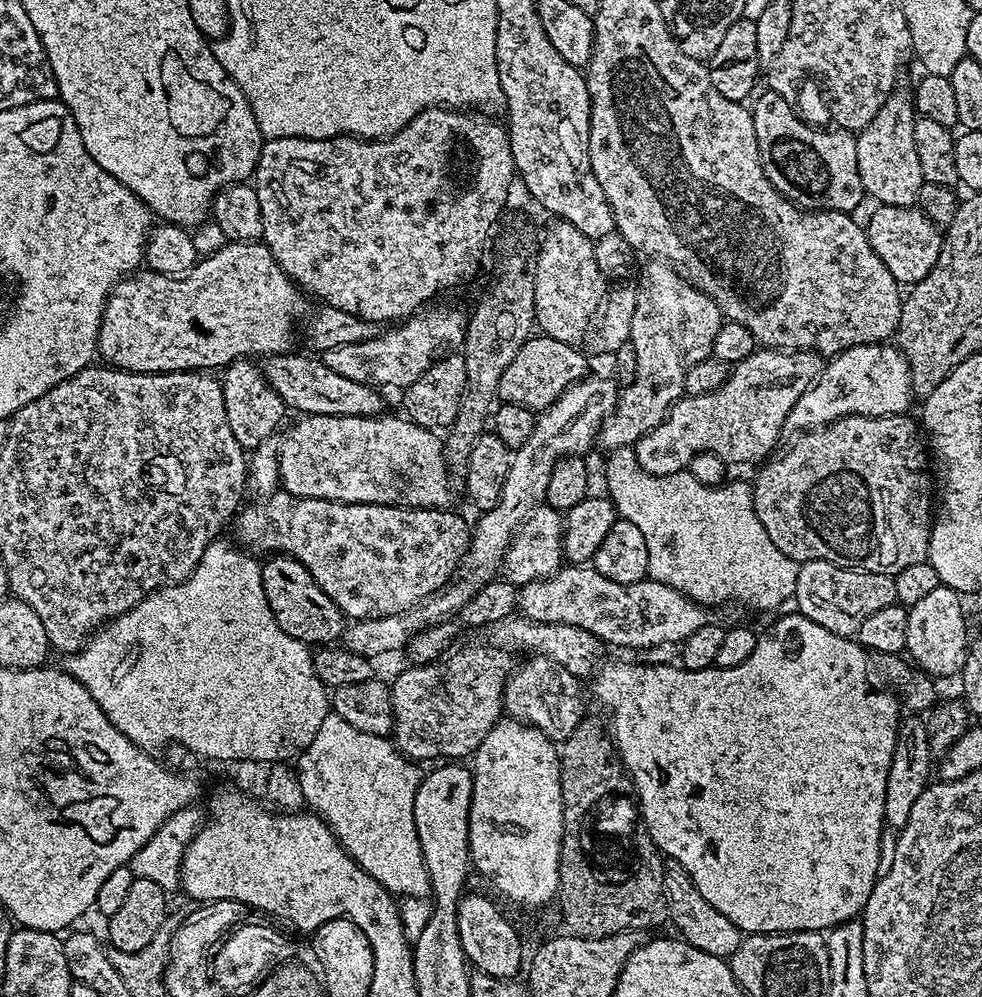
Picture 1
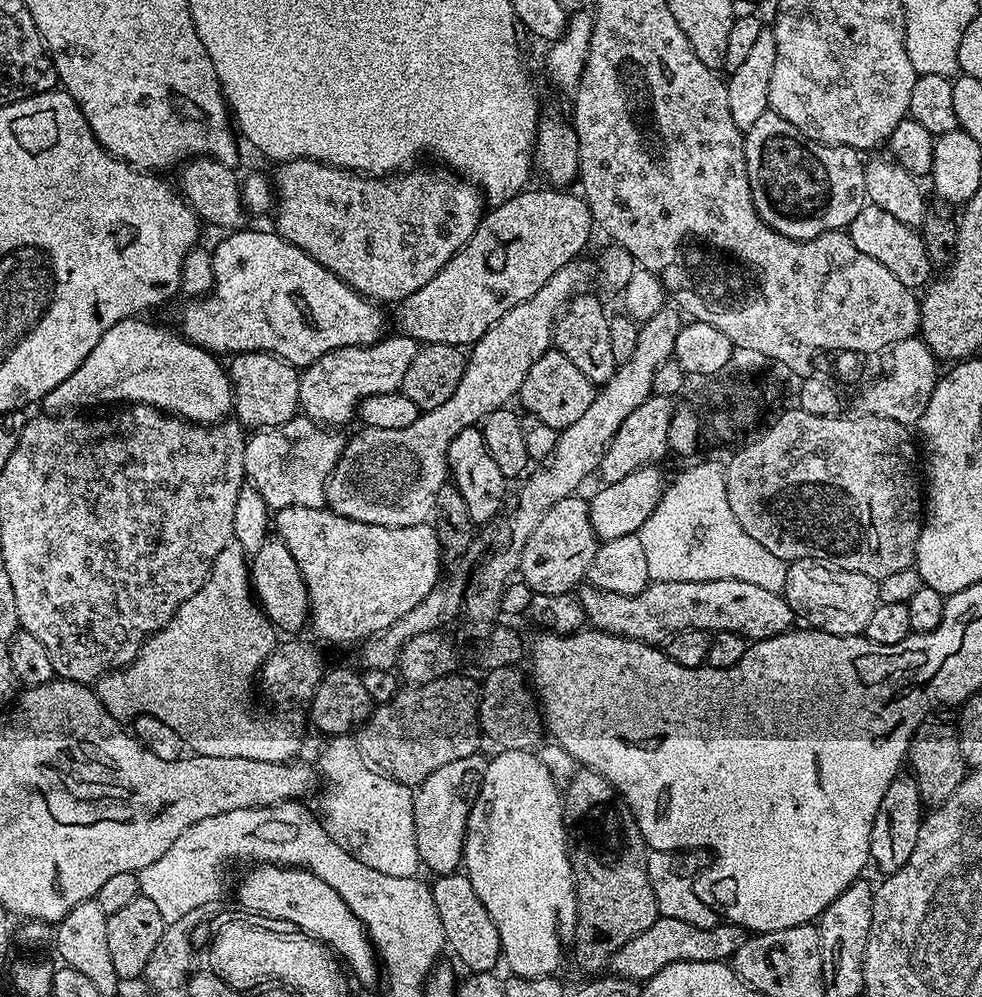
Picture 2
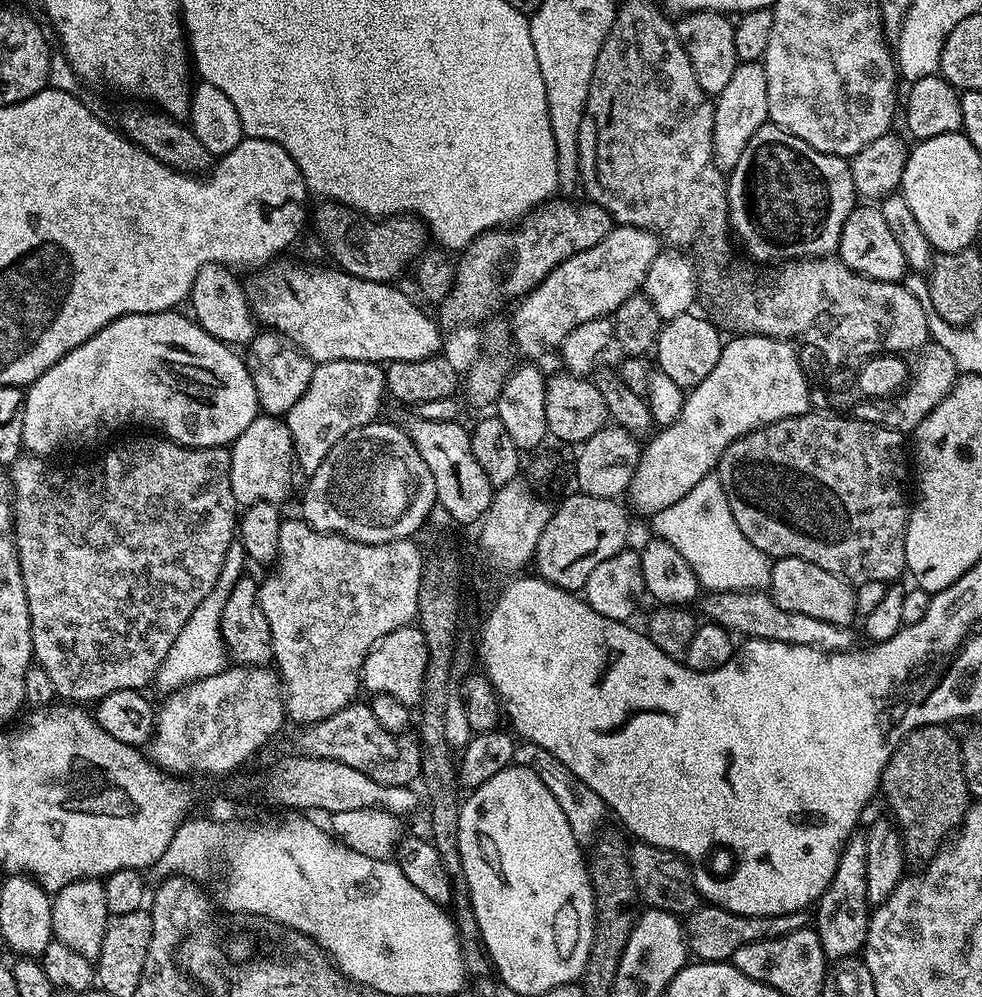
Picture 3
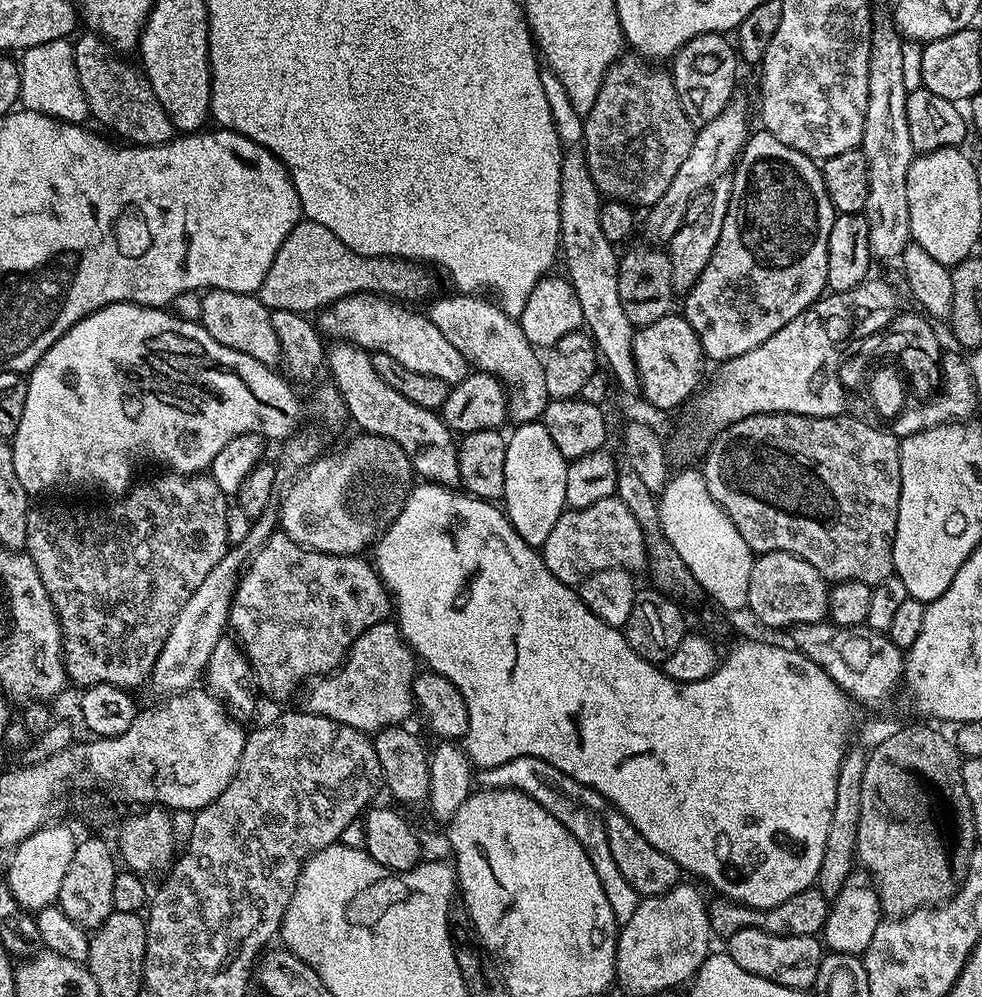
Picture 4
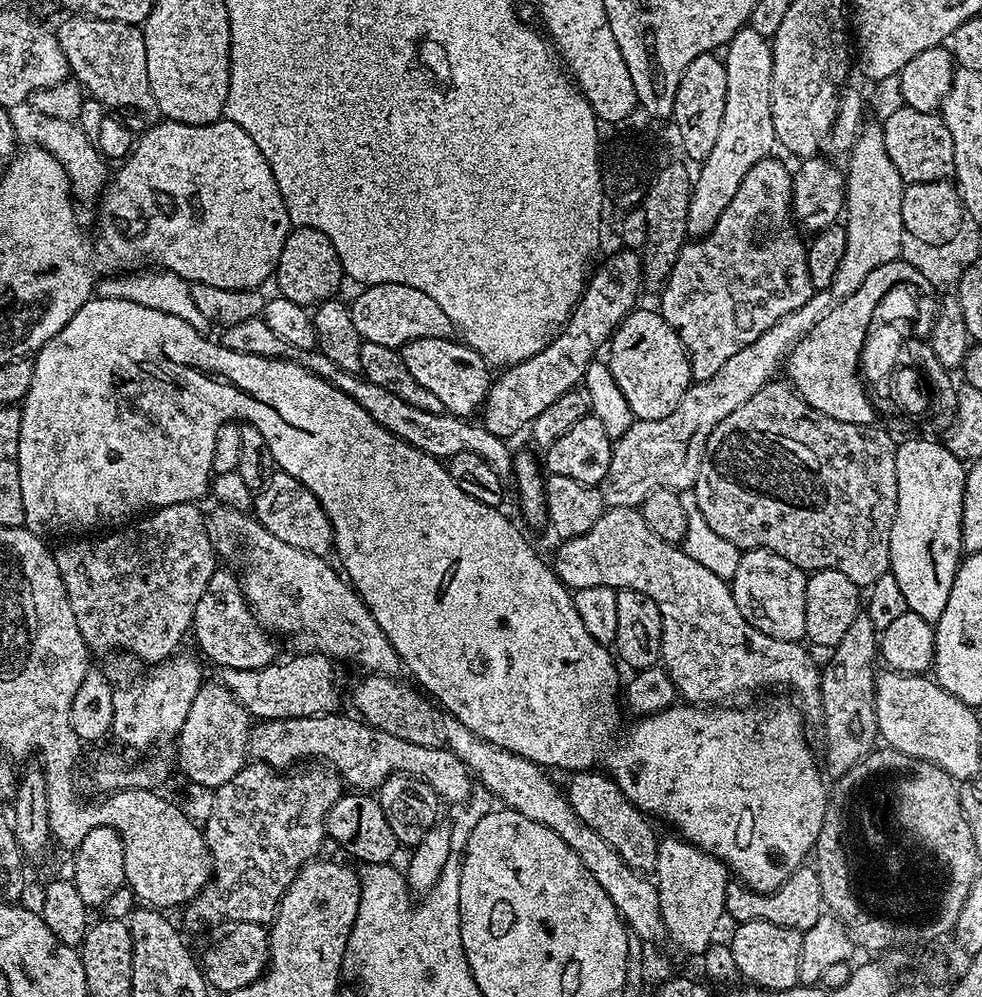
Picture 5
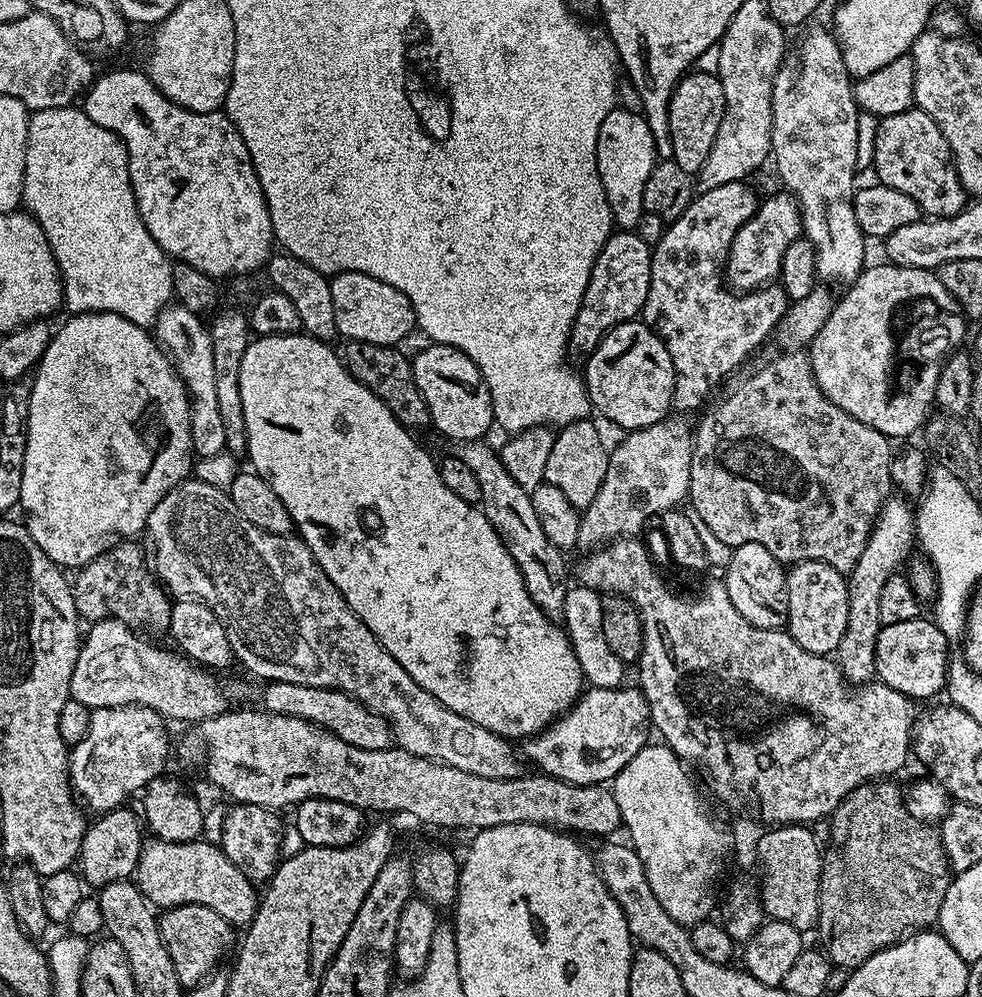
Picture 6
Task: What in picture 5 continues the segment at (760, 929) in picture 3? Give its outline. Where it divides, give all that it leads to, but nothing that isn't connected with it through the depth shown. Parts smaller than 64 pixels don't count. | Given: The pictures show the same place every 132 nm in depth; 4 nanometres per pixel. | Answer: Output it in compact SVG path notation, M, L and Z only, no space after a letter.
M805 866L790 874L790 878L786 878L786 882L782 882L782 886L773 892L756 892L739 882L730 882L726 886L724 911L727 919L732 919L736 924L774 922L774 926L786 926L803 933L818 922L825 908L818 874L812 866Z

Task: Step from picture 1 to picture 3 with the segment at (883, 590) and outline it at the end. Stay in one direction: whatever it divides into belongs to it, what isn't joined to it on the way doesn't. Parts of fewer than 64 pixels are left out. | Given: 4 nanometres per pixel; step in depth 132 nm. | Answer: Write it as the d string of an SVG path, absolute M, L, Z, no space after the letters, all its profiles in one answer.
M779 557L772 565L767 591L782 610L810 614L810 618L822 618L822 622L848 626L858 616L855 587L841 576L830 574L830 570L822 570L822 566L814 566L814 562L802 558Z

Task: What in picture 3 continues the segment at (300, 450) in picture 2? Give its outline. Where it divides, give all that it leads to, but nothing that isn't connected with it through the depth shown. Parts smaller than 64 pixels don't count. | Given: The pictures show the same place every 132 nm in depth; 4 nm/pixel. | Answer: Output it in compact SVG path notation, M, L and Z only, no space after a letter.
M257 414L254 422L232 441L230 451L230 490L234 490L237 505L247 506L259 500L284 502L292 488L294 449L288 425L281 417Z

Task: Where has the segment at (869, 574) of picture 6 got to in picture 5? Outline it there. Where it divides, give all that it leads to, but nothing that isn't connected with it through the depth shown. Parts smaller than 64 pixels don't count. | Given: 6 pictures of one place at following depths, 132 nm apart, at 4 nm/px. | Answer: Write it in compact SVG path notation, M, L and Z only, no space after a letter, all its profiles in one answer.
M861 610L838 642L828 665L820 674L819 711L824 711L824 744L828 747L826 772L829 777L846 775L878 744L874 690L878 675L878 633L867 611Z

